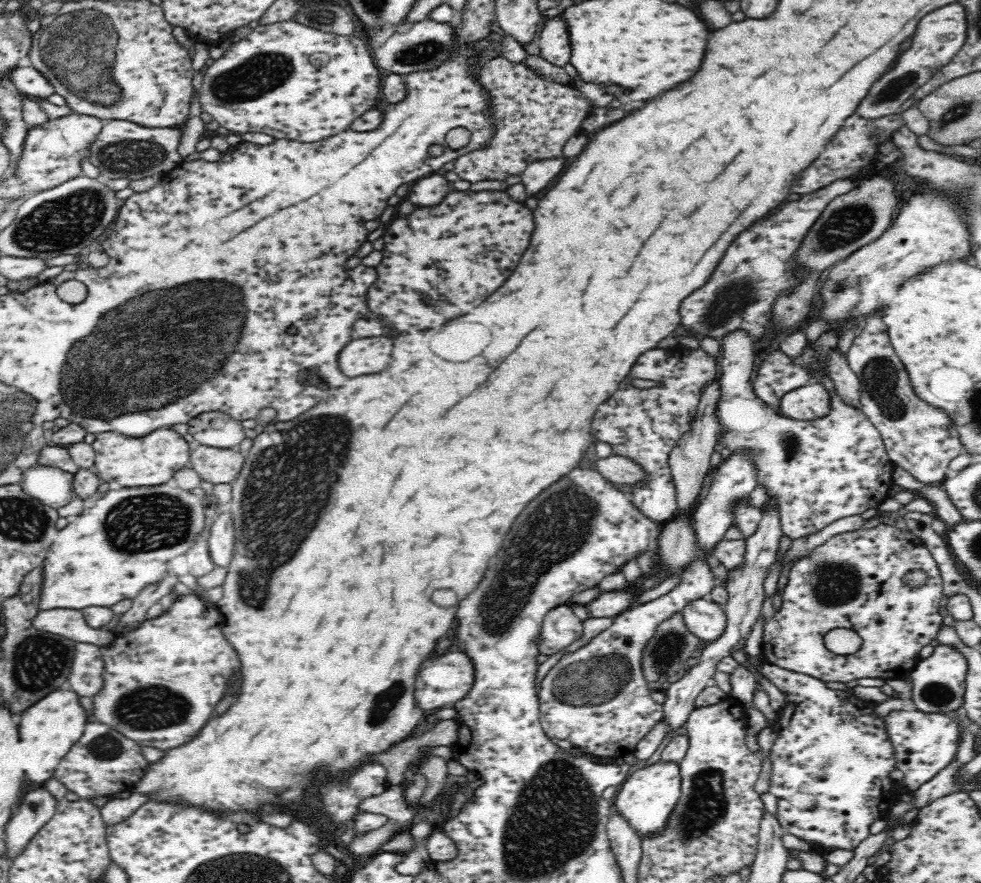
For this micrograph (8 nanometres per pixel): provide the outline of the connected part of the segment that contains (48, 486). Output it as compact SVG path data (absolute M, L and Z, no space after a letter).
M36 462L21 472L19 483L26 494L53 509L66 506L75 494L71 472Z

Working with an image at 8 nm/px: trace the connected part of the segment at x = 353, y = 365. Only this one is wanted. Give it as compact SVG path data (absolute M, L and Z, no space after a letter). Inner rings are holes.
M377 336L376 340L353 338L340 351L338 366L350 378L382 372L384 366L390 362L390 354L392 340L386 336Z

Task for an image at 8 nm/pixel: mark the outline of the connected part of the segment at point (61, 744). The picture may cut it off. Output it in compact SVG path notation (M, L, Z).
M60 688L56 692L50 692L46 698L36 702L22 714L20 736L22 736L22 750L26 752L24 770L27 780L43 783L50 779L60 760L84 734L86 723L91 721L91 716L80 706L81 697L71 689Z

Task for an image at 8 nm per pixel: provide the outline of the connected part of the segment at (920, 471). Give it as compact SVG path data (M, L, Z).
M874 313L866 319L847 353L848 365L861 384L863 414L881 434L890 460L920 483L932 485L948 476L948 464L962 455L962 443L948 415L916 397L908 371L891 345L882 318L880 313Z

